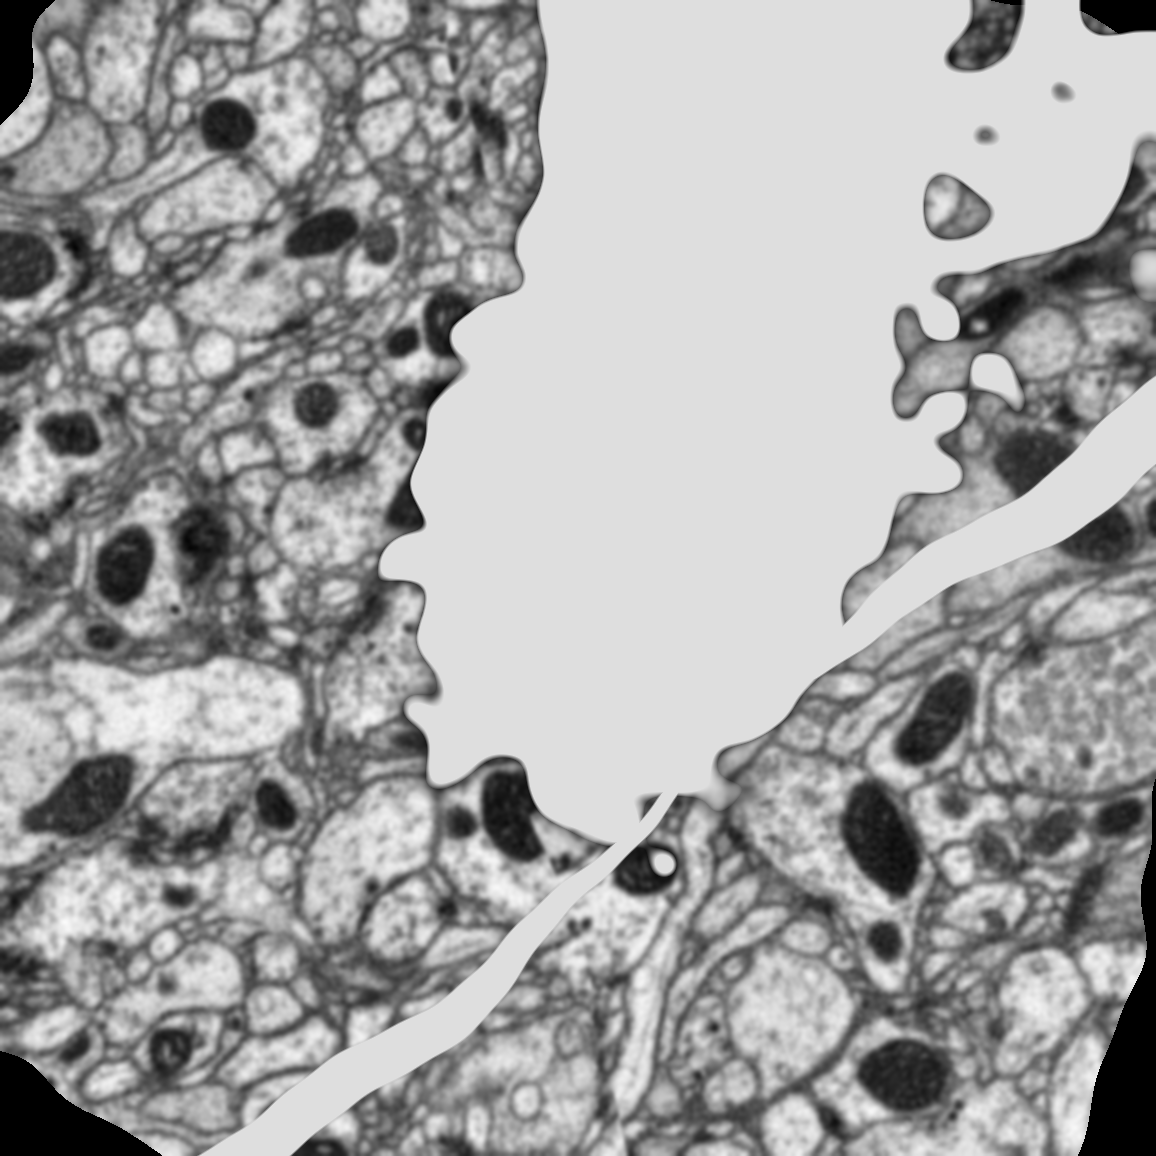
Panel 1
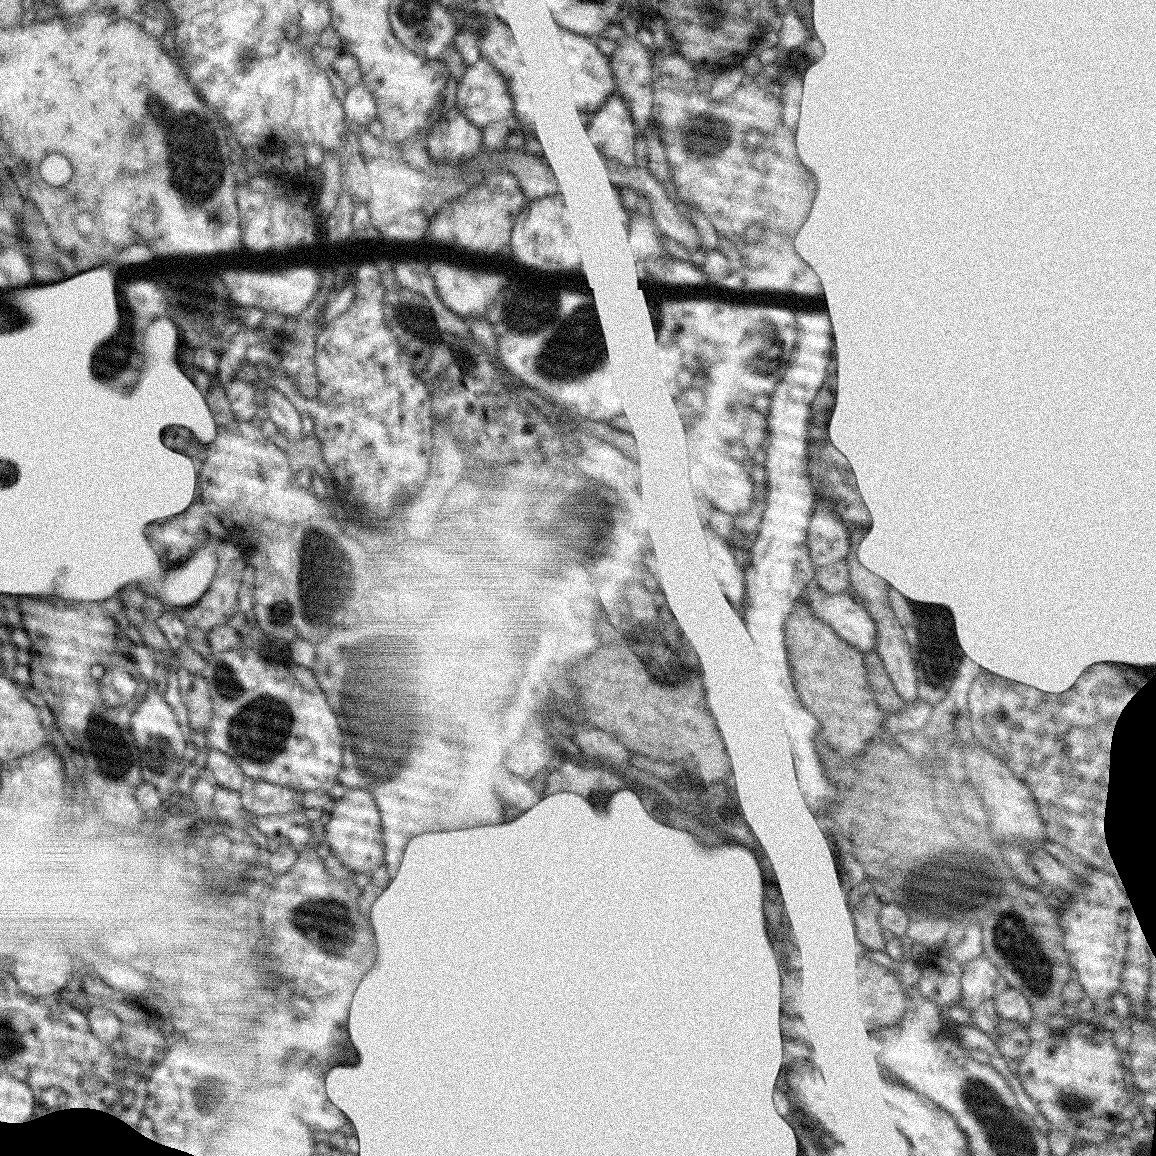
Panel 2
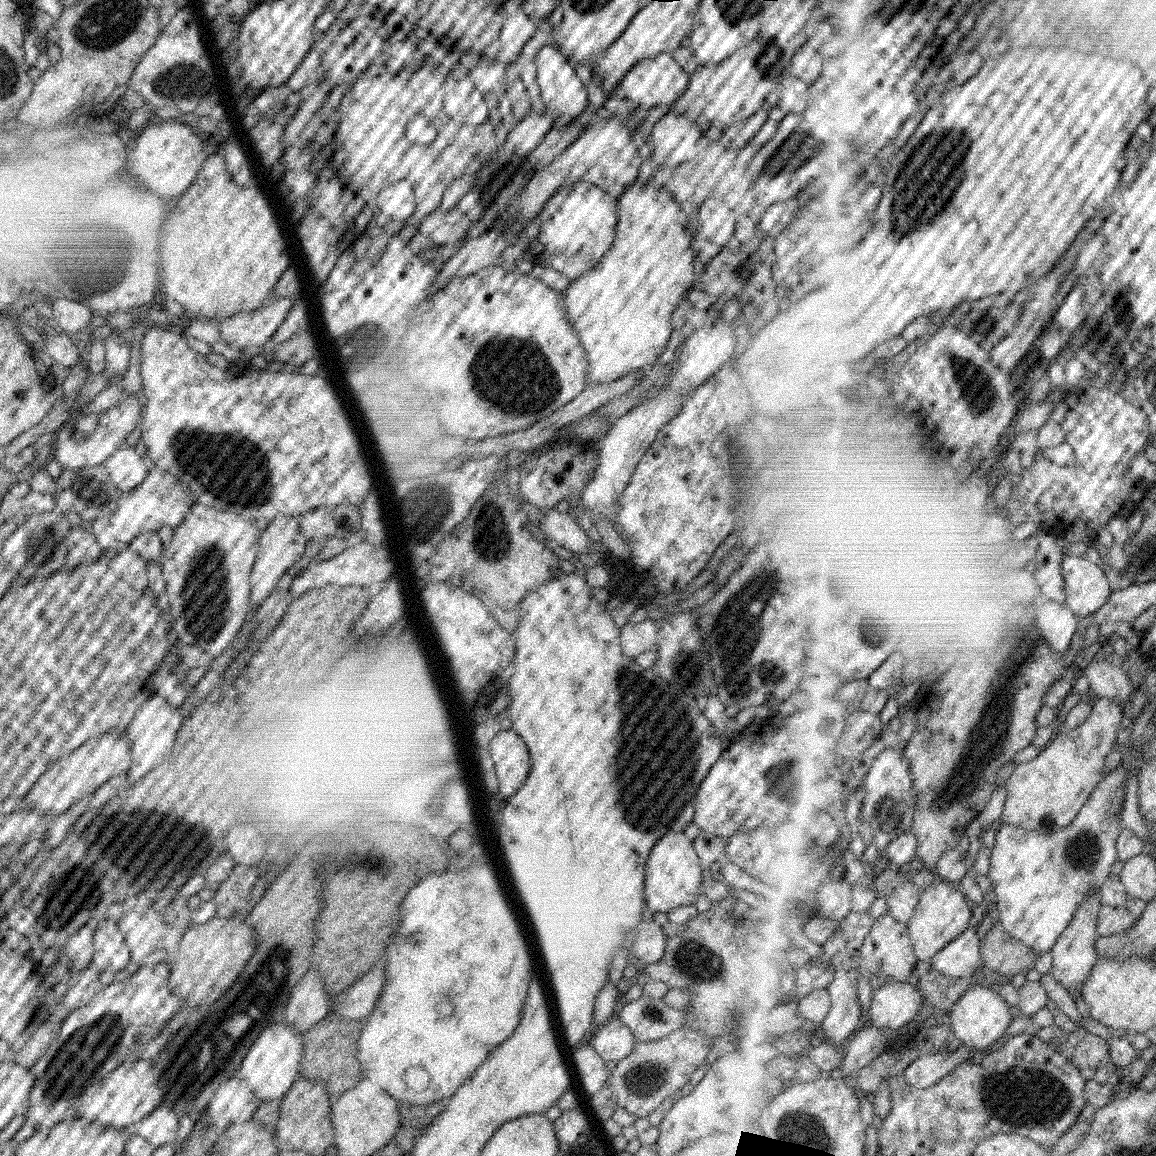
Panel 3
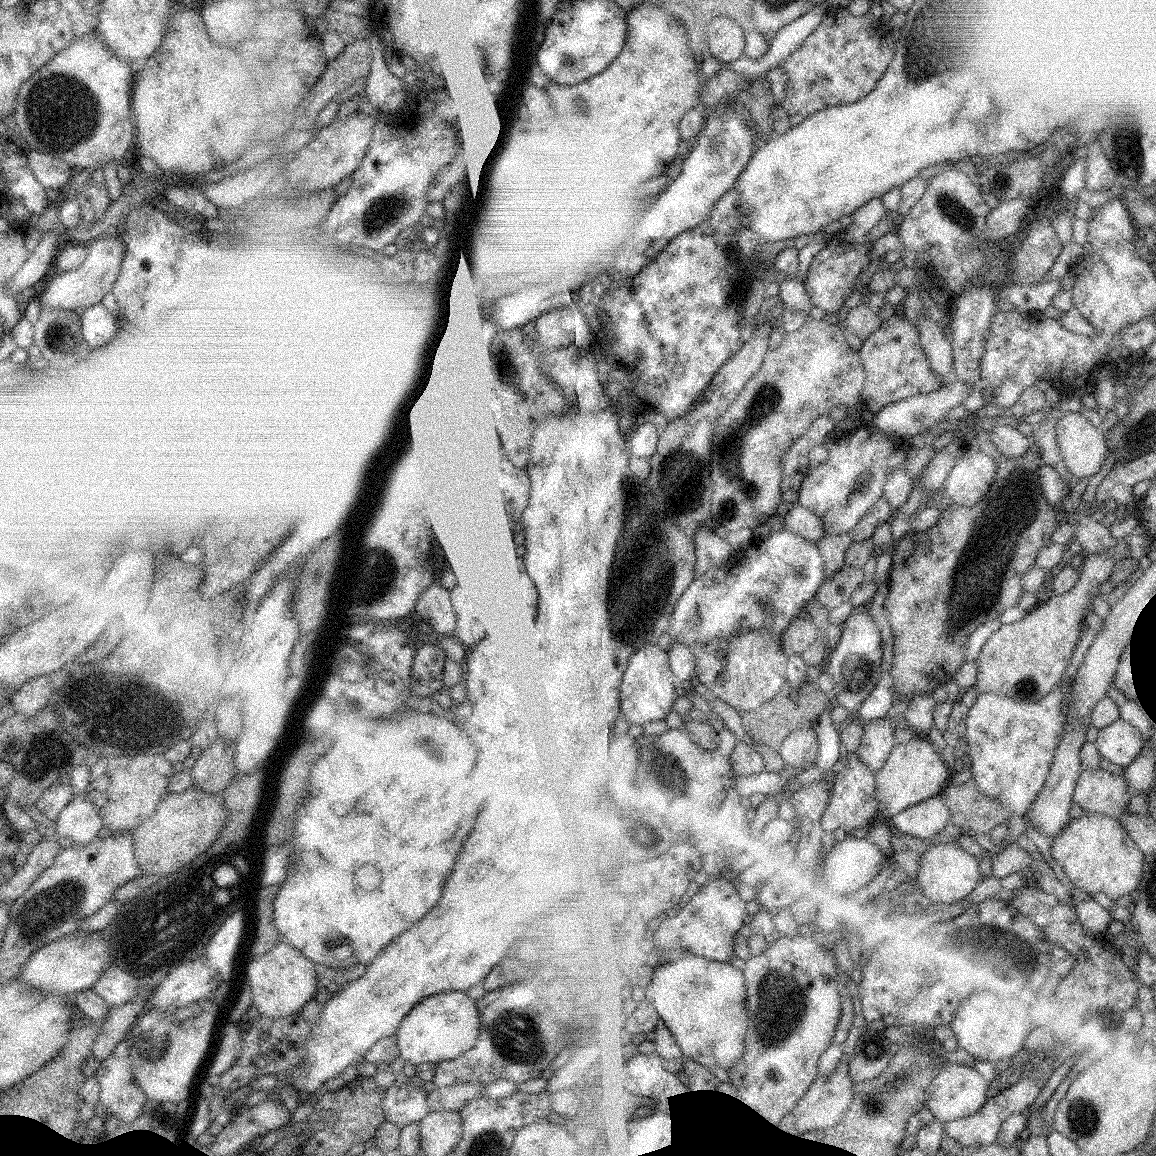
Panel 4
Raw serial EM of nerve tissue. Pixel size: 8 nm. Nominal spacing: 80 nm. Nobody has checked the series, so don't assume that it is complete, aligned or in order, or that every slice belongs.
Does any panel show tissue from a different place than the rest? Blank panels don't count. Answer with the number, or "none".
none

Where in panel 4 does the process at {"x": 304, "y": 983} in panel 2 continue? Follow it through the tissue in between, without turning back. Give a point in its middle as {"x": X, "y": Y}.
{"x": 672, "y": 772}

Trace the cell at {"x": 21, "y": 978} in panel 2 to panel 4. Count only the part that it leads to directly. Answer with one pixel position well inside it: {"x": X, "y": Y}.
{"x": 947, "y": 873}

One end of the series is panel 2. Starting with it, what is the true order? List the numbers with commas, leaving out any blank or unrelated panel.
2, 1, 3, 4

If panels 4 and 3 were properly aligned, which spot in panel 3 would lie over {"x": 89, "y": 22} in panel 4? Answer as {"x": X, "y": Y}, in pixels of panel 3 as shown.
{"x": 110, "y": 166}

